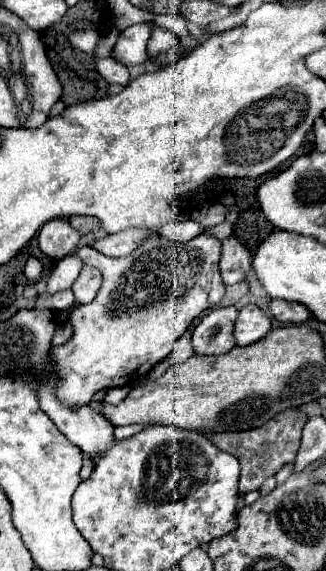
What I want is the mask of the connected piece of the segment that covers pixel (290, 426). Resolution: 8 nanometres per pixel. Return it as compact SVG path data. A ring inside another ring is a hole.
M295 408L283 410L269 422L265 422L259 428L247 430L247 432L211 432L203 430L203 436L207 436L217 448L225 452L243 452L239 454L239 464L241 464L241 478L239 478L239 494L247 494L253 490L259 490L263 480L275 476L285 464L293 464L297 458L299 442L301 442L301 430L303 424L307 422L307 416Z

